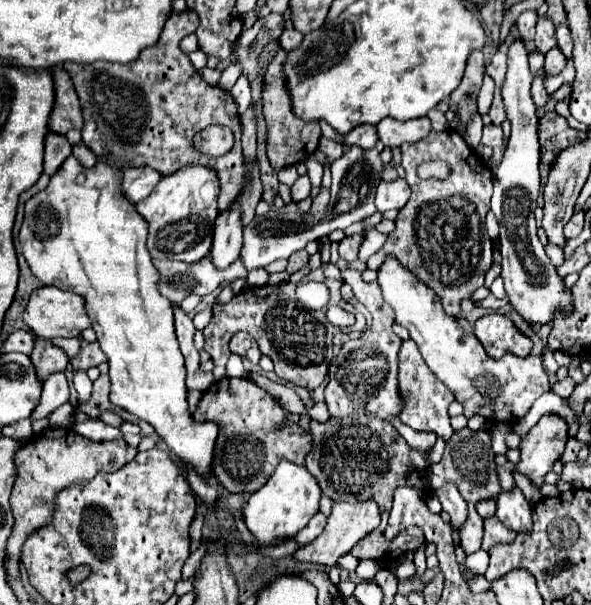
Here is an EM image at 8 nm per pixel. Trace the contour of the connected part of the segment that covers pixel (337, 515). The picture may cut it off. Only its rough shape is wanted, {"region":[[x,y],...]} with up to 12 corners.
{"region":[[333,502],[293,558],[335,566],[381,522],[375,502]]}

